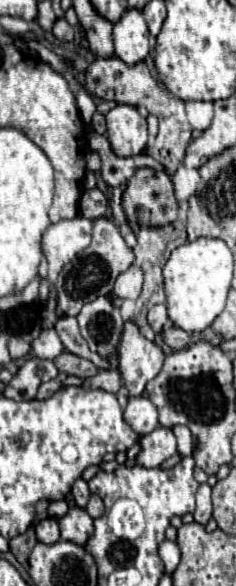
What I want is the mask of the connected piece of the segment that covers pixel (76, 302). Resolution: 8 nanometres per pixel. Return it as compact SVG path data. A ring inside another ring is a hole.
M95 219L93 223L93 239L91 245L81 251L69 265L65 265L57 277L55 289L57 289L57 317L77 317L83 303L89 303L101 295L109 295L113 291L115 279L119 273L123 273L129 265L133 265L135 255L133 249L127 247L125 239L119 233L119 227L111 219Z

